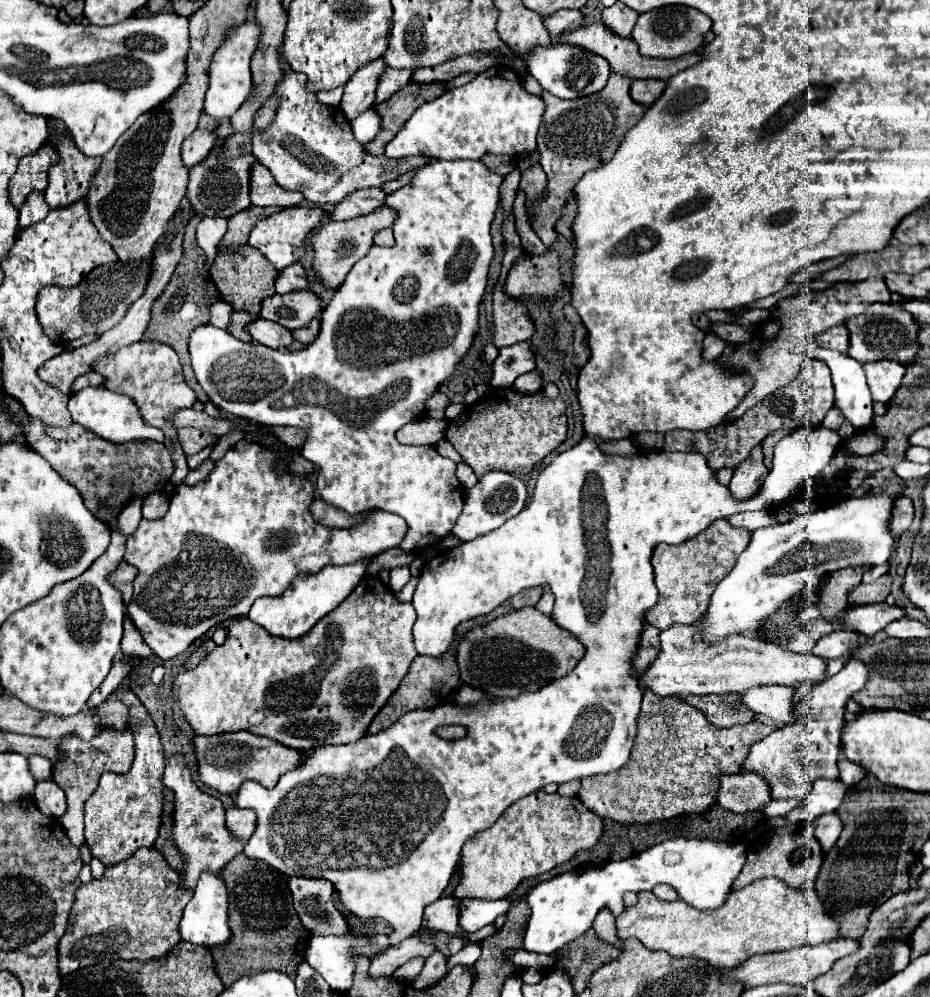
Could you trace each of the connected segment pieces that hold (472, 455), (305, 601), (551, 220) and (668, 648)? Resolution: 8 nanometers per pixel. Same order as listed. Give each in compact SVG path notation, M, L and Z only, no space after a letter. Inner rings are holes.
M490 388L486 396L466 406L460 418L448 422L444 438L456 448L456 452L462 456L462 462L466 462L478 478L482 478L490 470L502 470L508 474L524 476L534 468L536 462L546 458L564 442L566 430L568 430L566 428L566 404L562 398L550 400L550 398L544 398L542 392L520 394L514 388Z
M360 560L360 564L342 564L340 566L328 564L324 570L316 572L316 576L302 576L300 580L296 580L296 584L292 584L292 588L288 588L288 592L284 592L282 596L256 600L256 604L252 604L252 608L250 608L248 618L254 620L256 624L260 624L262 628L266 628L274 636L296 640L296 638L304 636L320 618L324 618L338 604L342 604L342 600L348 596L348 592L352 592L356 588L356 584L362 580L368 564L370 564L370 560Z
M610 72L608 84L592 96L562 100L552 96L550 92L542 92L546 110L544 110L544 124L540 124L538 132L538 152L540 152L539 162L550 184L544 200L538 204L538 214L536 220L532 220L532 230L540 236L540 240L546 246L552 246L558 238L556 222L562 216L564 204L574 196L574 186L580 180L580 176L588 170L606 164L614 156L620 142L624 140L624 134L648 110L648 106L636 104L630 98L630 84L632 80L628 80L628 76Z
M700 622L696 624L674 624L672 628L664 630L660 634L662 650L654 664L644 674L644 688L650 688L658 696L686 696L686 694L728 694L728 692L744 692L754 686L768 686L768 684L780 684L780 686L792 686L798 688L800 684L820 684L826 680L826 662L822 658L816 658L812 654L798 654L790 652L778 644L762 642L756 638L748 638L742 634L726 636L724 640L718 640L716 644L704 644L700 636Z

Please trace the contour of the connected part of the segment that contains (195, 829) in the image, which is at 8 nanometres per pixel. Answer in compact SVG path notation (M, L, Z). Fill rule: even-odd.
M184 758L166 760L164 770L164 786L174 790L176 794L176 810L174 810L174 842L184 854L184 870L182 870L182 888L196 888L198 876L204 870L220 872L236 854L244 850L246 840L232 836L226 828L222 802L204 794L192 780Z

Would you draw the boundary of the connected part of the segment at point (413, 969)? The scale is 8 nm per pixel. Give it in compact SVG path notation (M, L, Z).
M414 958L414 960L410 960L410 962L406 962L404 966L400 966L394 974L392 974L392 978L400 978L400 980L412 980L418 972L420 972L420 968L424 966L424 960L422 958Z

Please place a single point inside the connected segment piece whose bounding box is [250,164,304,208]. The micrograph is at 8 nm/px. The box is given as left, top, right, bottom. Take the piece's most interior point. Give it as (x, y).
(264, 191)

